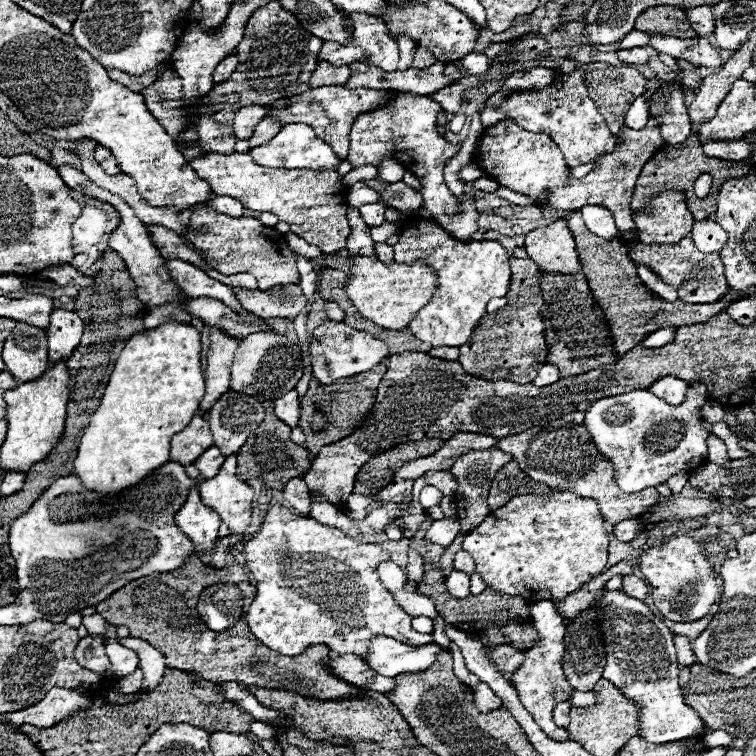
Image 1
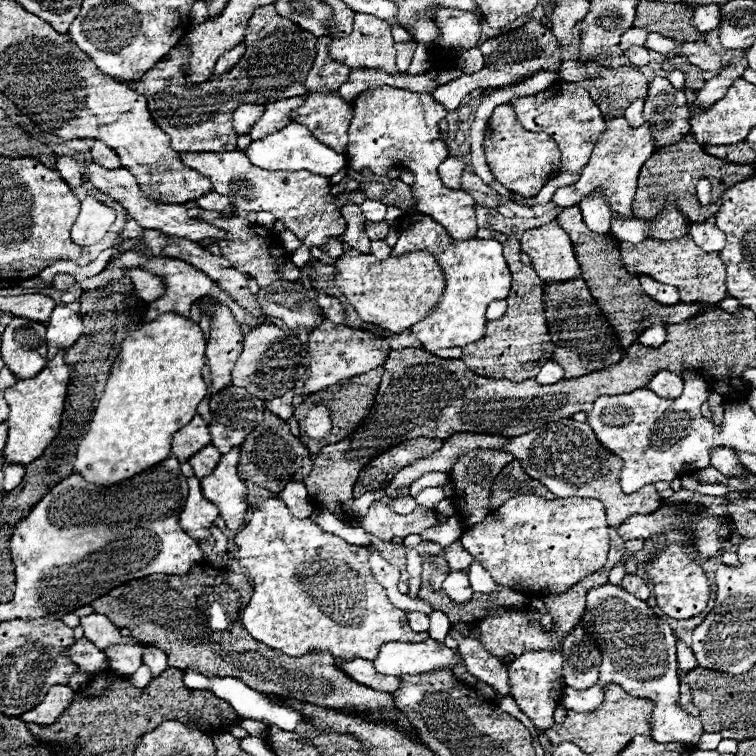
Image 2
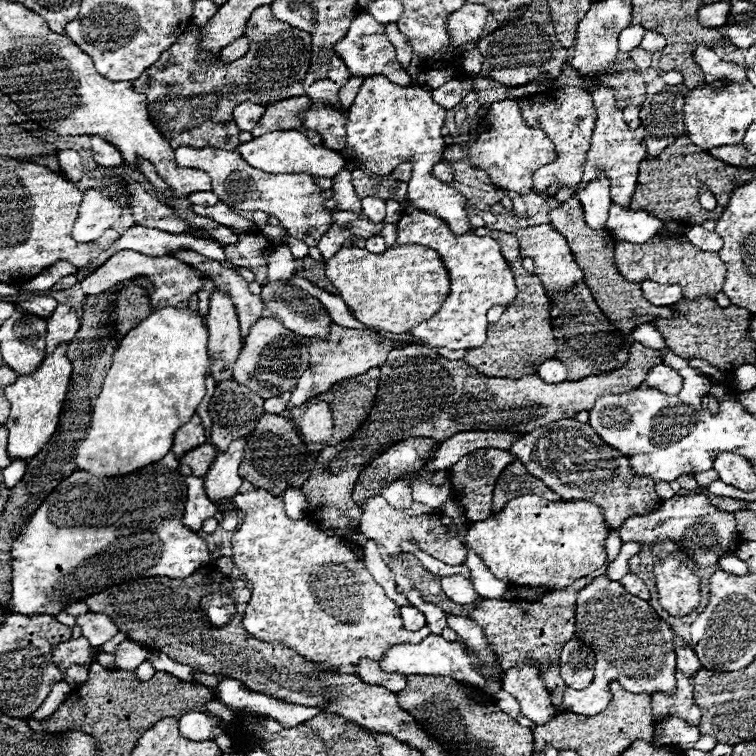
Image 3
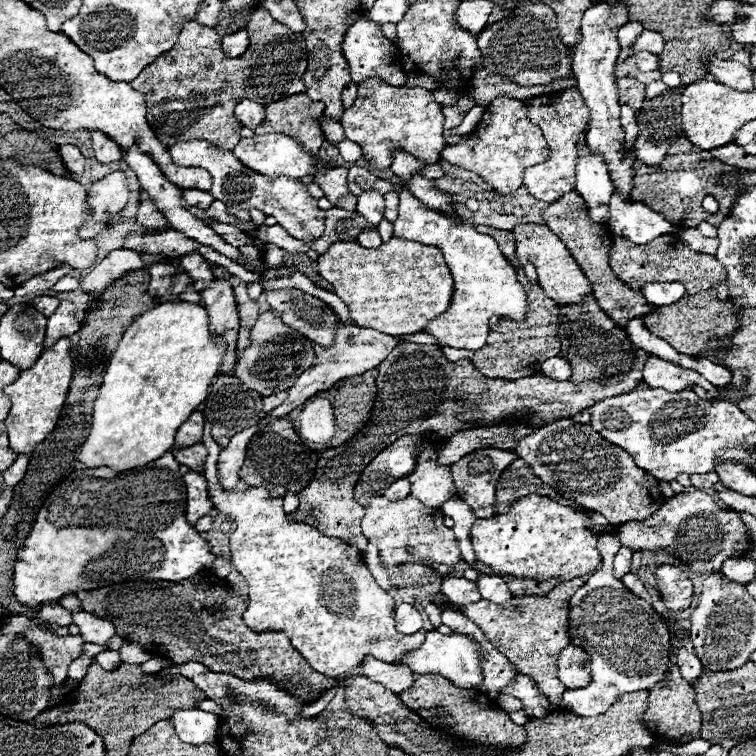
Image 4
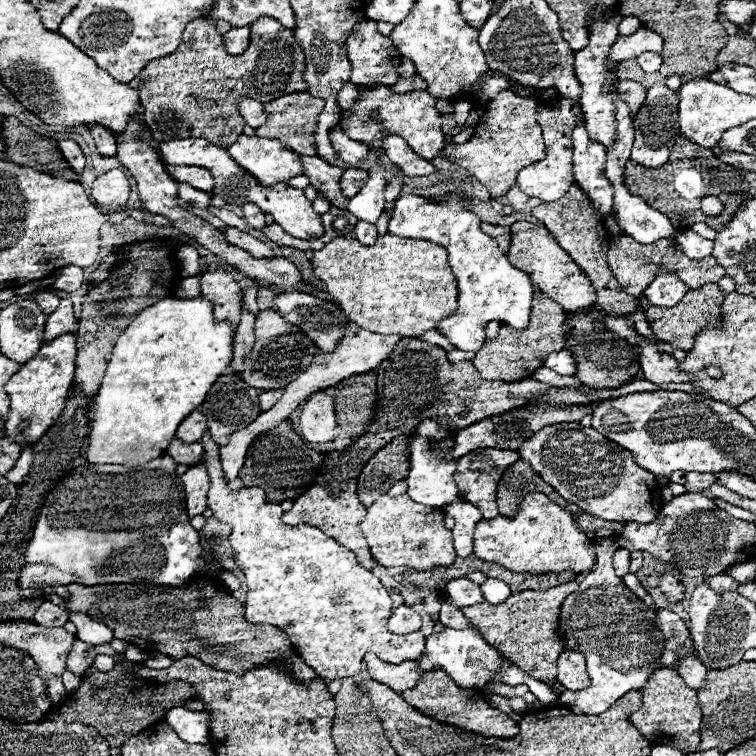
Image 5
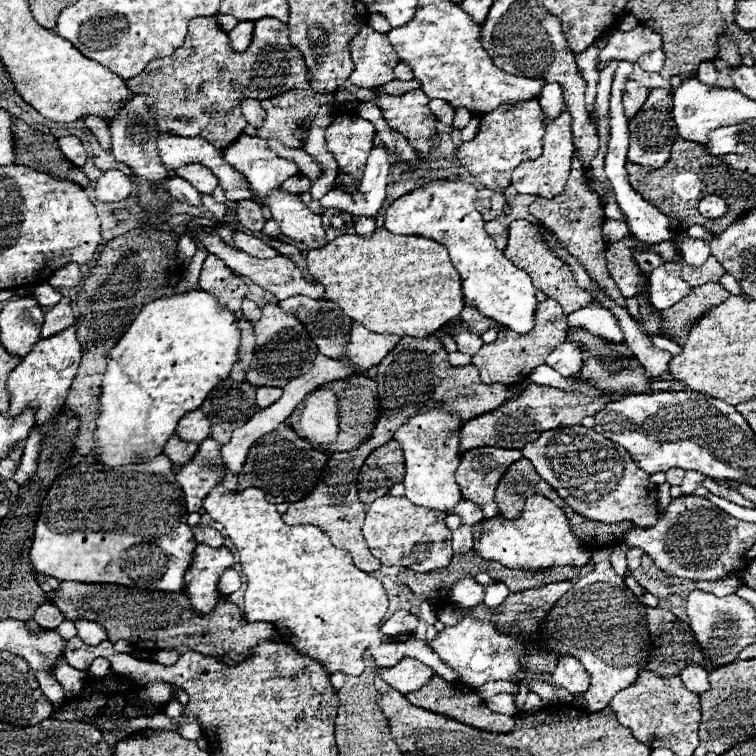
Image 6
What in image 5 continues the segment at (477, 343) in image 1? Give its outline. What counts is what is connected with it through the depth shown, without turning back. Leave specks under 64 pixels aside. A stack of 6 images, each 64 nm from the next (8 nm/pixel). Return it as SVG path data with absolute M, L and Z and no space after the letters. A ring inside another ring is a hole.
M482 224L480 230L486 232L486 234L490 234L490 236L498 242L500 250L508 254L508 250L510 250L510 240L512 240L508 228L504 228L504 226L492 226L492 224ZM534 294L530 322L524 330L516 330L508 324L502 324L496 338L486 340L482 350L474 356L474 366L486 380L504 380L504 382L518 382L522 378L532 376L548 358L548 354L554 354L564 348L564 308L558 306L554 300L550 300L546 294Z

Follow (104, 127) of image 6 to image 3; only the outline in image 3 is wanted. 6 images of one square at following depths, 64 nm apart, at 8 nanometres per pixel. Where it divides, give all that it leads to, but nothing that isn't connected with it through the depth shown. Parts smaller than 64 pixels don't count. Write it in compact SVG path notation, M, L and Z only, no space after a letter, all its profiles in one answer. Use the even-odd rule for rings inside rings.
M92 136L92 156L98 166L104 166L104 168L122 166L122 156L118 154L118 150L98 136Z

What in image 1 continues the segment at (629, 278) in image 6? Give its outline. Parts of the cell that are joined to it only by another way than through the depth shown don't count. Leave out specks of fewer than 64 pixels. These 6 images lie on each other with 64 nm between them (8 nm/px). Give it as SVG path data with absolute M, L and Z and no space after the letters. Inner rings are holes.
M690 234L682 242L678 242L674 246L666 246L666 244L638 244L632 250L628 250L628 256L630 256L632 262L646 264L654 272L658 272L658 276L664 282L668 282L668 284L678 288L680 300L690 302L690 304L710 304L710 302L716 302L730 288L726 278L724 278L724 266L720 262L720 256L718 254L702 254L694 246Z

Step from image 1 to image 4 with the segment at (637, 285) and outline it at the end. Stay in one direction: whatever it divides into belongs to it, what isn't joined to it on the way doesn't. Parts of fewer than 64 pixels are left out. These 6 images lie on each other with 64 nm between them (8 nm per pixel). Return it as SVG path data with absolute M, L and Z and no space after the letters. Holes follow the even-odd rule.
M576 190L564 194L562 198L558 198L552 206L548 206L542 212L546 226L550 226L550 230L554 230L554 234L558 234L562 238L562 242L566 244L566 248L570 250L570 254L574 256L574 260L580 264L582 272L588 276L590 284L592 284L592 292L596 296L598 306L606 312L608 318L612 318L618 326L626 326L630 320L634 318L642 318L646 314L652 314L656 308L652 304L646 302L646 298L642 296L640 290L630 290L630 286L626 286L610 268L608 264L608 256L610 256L610 246L612 246L612 236L610 230L604 224L592 224L588 218L588 210L584 200L578 196Z

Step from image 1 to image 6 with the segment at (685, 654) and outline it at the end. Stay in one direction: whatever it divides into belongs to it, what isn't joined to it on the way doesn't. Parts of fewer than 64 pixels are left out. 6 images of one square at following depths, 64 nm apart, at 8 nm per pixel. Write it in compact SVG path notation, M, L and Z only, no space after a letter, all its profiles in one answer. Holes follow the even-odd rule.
M688 664L680 672L680 678L686 684L686 688L696 692L696 694L702 694L704 690L710 688L710 684L708 684L708 670L704 666L700 666L700 664Z

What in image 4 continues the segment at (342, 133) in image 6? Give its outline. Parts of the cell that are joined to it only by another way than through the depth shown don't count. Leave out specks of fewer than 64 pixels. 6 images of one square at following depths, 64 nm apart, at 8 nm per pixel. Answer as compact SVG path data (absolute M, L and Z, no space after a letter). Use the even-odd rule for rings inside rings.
M342 140L340 142L340 154L346 162L356 162L358 158L362 158L362 150L358 144L350 142L350 140Z

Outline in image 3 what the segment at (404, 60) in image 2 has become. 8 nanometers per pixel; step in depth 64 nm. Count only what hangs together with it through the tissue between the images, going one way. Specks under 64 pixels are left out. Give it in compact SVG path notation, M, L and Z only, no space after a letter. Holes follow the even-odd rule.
M388 24L386 26L386 34L388 34L388 38L390 38L390 42L394 44L394 48L396 48L396 60L398 60L398 64L406 70L408 68L408 64L410 64L410 60L412 60L412 46L408 44L408 40L402 36L402 32L398 30L398 26L396 24Z

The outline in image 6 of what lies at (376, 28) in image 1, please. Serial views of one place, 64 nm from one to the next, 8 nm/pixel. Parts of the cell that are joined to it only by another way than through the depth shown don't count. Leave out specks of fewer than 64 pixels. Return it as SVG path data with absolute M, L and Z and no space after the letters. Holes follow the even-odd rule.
M364 24L350 42L354 72L348 78L360 88L378 88L392 82L394 68L400 62L396 50L390 46L386 34L378 34L372 26Z

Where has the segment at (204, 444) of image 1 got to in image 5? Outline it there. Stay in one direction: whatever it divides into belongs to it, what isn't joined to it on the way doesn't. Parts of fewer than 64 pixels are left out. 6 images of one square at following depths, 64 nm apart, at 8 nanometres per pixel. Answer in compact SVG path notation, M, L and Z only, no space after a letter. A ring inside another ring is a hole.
M194 410L176 430L176 438L182 442L198 442L206 430L206 418L202 416L202 412Z

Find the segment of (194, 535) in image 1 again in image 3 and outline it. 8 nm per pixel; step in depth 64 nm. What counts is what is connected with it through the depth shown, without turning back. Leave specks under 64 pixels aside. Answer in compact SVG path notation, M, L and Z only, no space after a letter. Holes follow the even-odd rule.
M188 476L186 484L188 484L188 500L186 500L186 510L184 510L182 522L192 532L202 532L202 524L208 518L212 518L218 512L218 508L216 508L214 502L210 502L206 498L204 480L202 478Z

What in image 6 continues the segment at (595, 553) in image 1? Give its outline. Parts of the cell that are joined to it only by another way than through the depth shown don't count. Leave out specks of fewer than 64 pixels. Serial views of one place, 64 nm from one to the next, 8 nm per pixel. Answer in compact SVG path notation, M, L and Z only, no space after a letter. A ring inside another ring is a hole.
M534 494L526 500L526 506L516 520L496 516L482 522L480 538L474 542L474 552L484 560L496 560L512 570L544 570L550 566L576 566L584 568L590 562L590 552L584 550L584 542L572 532L566 514L548 498Z

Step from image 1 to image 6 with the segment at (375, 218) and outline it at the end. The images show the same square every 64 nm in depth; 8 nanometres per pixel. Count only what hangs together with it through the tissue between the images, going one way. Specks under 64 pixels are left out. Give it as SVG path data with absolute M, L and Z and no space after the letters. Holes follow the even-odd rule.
M374 146L366 168L364 178L356 194L342 194L338 190L330 190L324 198L320 198L320 204L324 208L338 208L342 212L348 212L352 216L366 216L376 218L378 210L384 204L386 198L386 184L390 174L390 154L384 146Z

